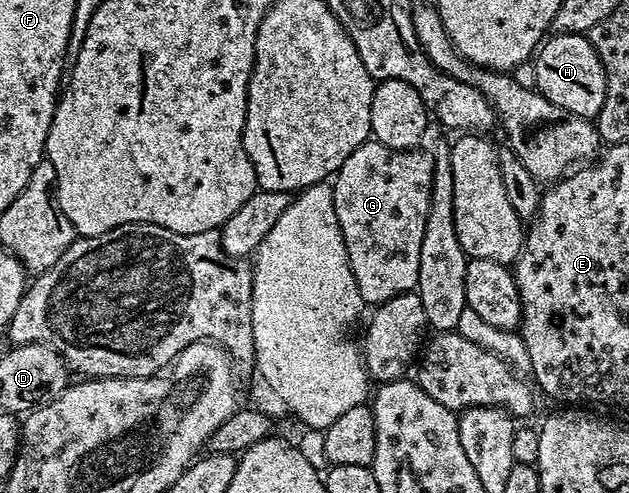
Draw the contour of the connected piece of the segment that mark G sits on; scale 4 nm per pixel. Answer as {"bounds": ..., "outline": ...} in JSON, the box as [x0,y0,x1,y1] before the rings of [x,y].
{"bounds":[332,140,433,304],"outline":[[[376,140],[363,143],[339,167],[332,179],[335,216],[343,232],[349,263],[359,284],[362,303],[380,304],[392,297],[416,291],[419,280],[419,252],[422,247],[428,208],[431,204],[433,155],[424,149],[396,150]]]}

